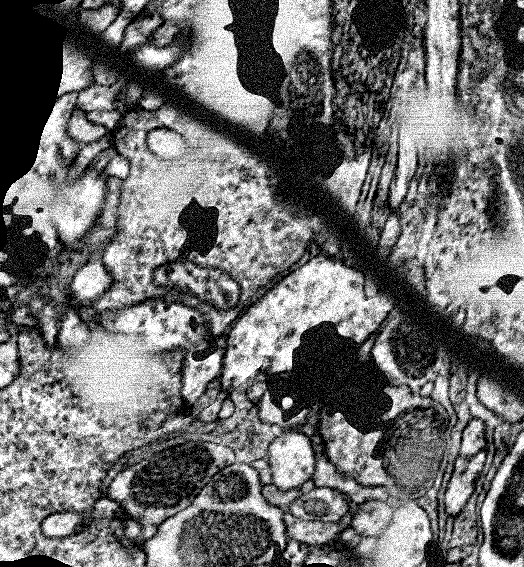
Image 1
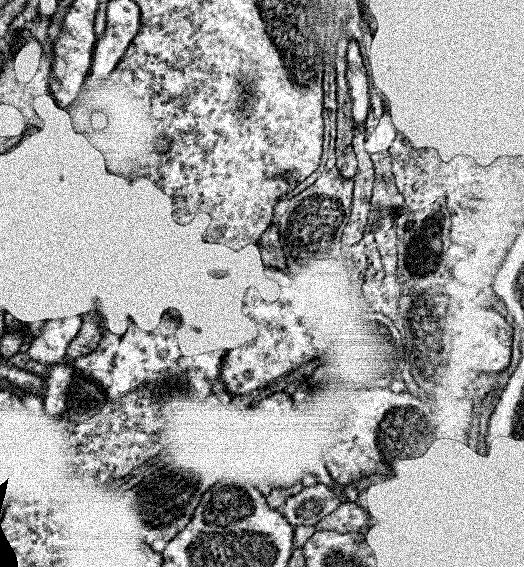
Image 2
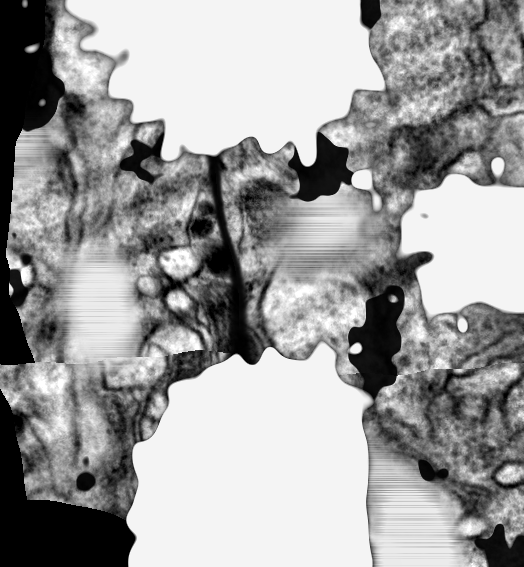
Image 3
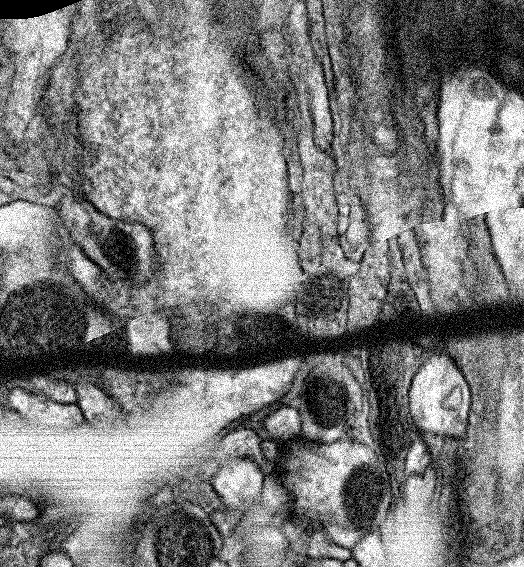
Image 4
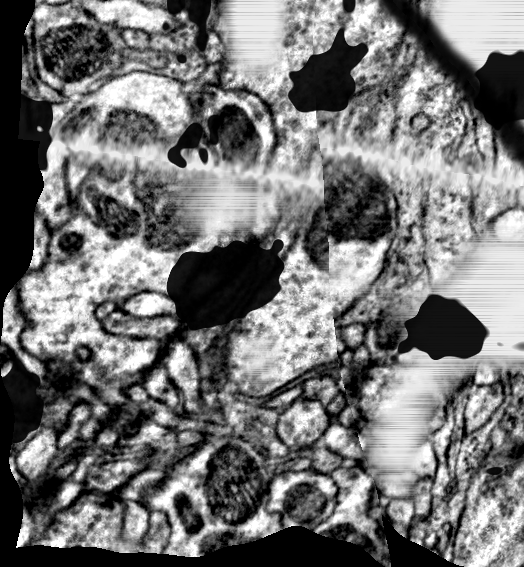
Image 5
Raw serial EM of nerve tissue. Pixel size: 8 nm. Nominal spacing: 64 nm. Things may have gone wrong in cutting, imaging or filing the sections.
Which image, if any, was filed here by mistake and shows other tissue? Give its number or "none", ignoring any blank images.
none

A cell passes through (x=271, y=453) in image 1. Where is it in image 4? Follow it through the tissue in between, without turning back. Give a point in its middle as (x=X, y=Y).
(x=240, y=484)

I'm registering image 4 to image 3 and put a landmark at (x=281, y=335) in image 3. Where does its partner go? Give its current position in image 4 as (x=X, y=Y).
(x=286, y=373)

